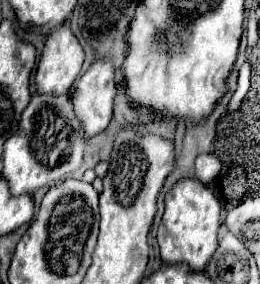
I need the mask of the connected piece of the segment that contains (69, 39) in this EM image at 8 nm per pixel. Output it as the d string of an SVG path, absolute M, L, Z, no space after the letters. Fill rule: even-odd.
M62 24L46 38L36 70L38 94L68 94L80 74L84 50L68 24Z

